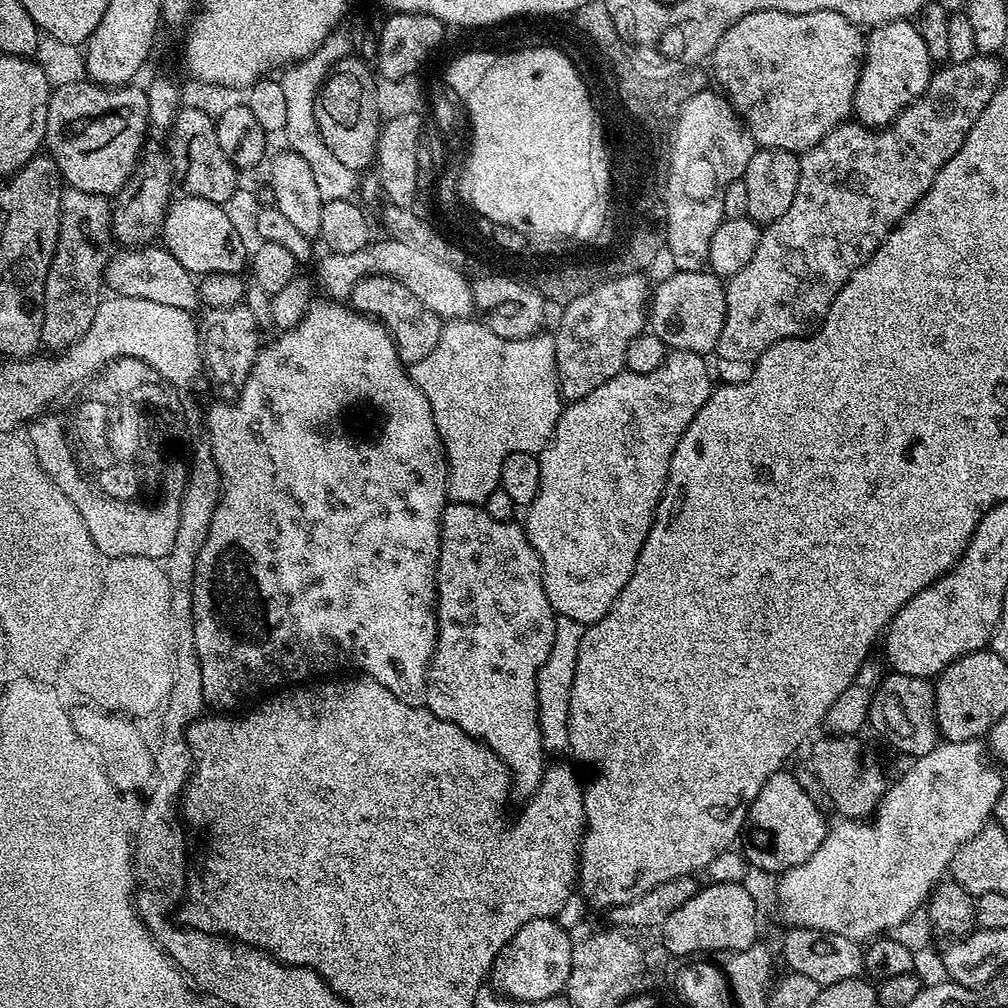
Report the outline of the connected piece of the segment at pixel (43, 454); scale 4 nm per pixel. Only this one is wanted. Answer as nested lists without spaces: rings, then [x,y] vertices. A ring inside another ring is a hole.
[[[40,414],[27,425],[27,442],[32,447],[34,457],[38,460],[38,466],[45,471],[47,478],[50,478],[54,486],[58,486],[58,489],[62,490],[67,498],[70,498],[70,502],[74,504],[74,510],[78,510],[78,514],[82,514],[82,522],[86,522],[88,527],[92,529],[92,535],[96,537],[96,543],[100,544],[100,548],[104,549],[104,552],[117,553],[120,556],[141,556],[157,562],[167,558],[172,553],[174,538],[178,538],[180,510],[168,509],[149,514],[133,511],[123,513],[117,505],[102,499],[102,494],[98,494],[98,490],[90,490],[90,482],[87,476],[75,465],[72,448],[67,445],[67,439],[64,437],[64,425],[61,417],[59,415],[48,415]]]

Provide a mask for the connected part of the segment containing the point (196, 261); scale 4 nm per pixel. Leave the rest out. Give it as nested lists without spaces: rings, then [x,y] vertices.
[[[181,195],[179,199],[173,199],[168,205],[168,211],[164,213],[163,247],[174,254],[178,262],[182,262],[186,271],[197,277],[211,272],[243,273],[246,268],[244,244],[240,240],[228,244],[232,240],[232,220],[224,213],[225,209],[214,202],[193,196]]]

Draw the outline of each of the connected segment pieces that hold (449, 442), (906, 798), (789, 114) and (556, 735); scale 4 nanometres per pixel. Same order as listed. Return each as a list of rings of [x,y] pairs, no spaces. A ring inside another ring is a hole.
[[[476,318],[449,319],[444,324],[442,334],[438,338],[438,346],[430,350],[430,354],[422,362],[414,366],[414,379],[416,385],[426,394],[426,398],[432,407],[434,422],[440,431],[440,438],[444,442],[444,450],[448,454],[448,498],[453,504],[483,505],[486,498],[490,498],[493,490],[500,486],[500,471],[502,462],[515,452],[539,453],[544,445],[552,438],[552,431],[560,420],[562,411],[562,397],[560,394],[560,382],[556,378],[556,337],[555,335],[537,334],[526,340],[503,340],[491,327],[479,324]]]
[[[980,740],[937,743],[930,754],[915,757],[909,763],[912,765],[905,770],[904,777],[885,791],[871,819],[857,822],[848,818],[840,822],[844,824],[833,823],[822,846],[818,846],[810,858],[779,877],[776,896],[780,899],[785,925],[833,932],[857,942],[868,942],[898,926],[898,922],[906,922],[910,914],[921,911],[932,889],[949,871],[954,854],[989,823],[992,807],[1005,791],[1001,769],[991,759],[984,760],[984,756],[986,748]]]
[[[755,12],[744,16],[718,42],[710,57],[712,72],[721,84],[737,116],[761,148],[781,148],[803,154],[826,134],[849,119],[852,99],[864,59],[865,37],[861,29],[837,12]]]
[[[556,616],[554,646],[550,648],[550,658],[536,675],[536,700],[540,703],[540,733],[545,749],[549,753],[569,751],[568,715],[570,714],[570,690],[574,686],[574,674],[578,666],[578,646],[582,646],[585,625],[574,622],[574,618]]]

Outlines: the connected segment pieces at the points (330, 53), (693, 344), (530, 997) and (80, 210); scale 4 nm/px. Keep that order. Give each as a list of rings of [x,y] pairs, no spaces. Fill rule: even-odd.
[[[344,24],[337,25],[335,30],[324,39],[324,45],[319,52],[304,61],[289,65],[281,73],[279,79],[285,93],[286,107],[286,126],[282,133],[283,137],[287,138],[289,142],[287,145],[291,151],[304,158],[313,171],[321,203],[351,199],[358,188],[357,173],[350,170],[348,166],[343,166],[342,162],[339,162],[338,158],[331,153],[317,130],[317,118],[314,114],[317,94],[323,84],[325,74],[341,61],[349,59],[355,51],[354,34],[351,34],[345,26]]]
[[[711,270],[671,273],[660,285],[655,285],[650,300],[650,330],[669,349],[678,352],[716,352],[718,338],[722,338],[722,326],[726,322],[726,284]]]
[[[540,917],[526,922],[512,935],[510,942],[504,944],[499,958],[496,959],[492,971],[493,985],[513,1001],[527,1004],[530,1001],[542,1001],[548,997],[557,996],[565,991],[569,980],[573,939],[570,940],[569,932],[557,919],[553,917]]]
[[[67,186],[61,189],[59,230],[54,236],[56,246],[49,257],[46,286],[43,288],[43,322],[40,341],[45,349],[50,349],[50,352],[61,352],[75,344],[94,320],[94,314],[102,298],[100,281],[109,251],[107,248],[112,244],[112,213],[111,203],[105,196],[87,194],[86,191]]]

